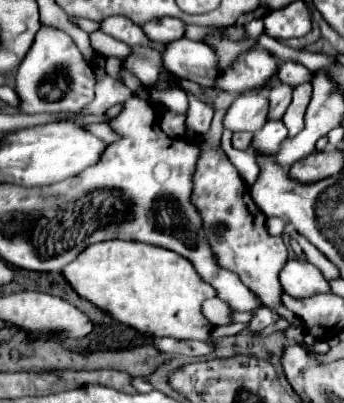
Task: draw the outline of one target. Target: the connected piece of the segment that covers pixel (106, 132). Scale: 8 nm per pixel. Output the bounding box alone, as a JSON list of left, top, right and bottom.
[83,122,117,142]

